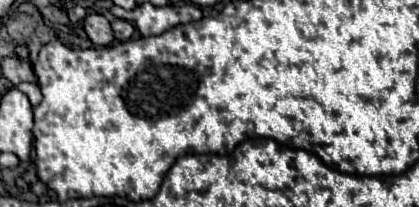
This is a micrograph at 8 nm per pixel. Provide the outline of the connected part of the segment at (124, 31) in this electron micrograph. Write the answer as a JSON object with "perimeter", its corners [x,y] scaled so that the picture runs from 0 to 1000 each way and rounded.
{"perimeter":[[[272,92],[267,101],[267,150],[272,150],[272,188],[282,188],[282,198],[301,198],[320,169],[315,111],[305,111],[296,92]]]}

